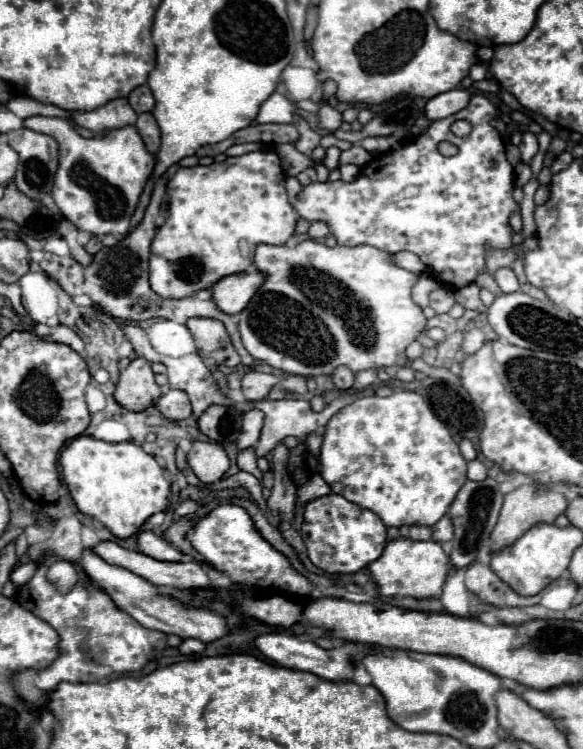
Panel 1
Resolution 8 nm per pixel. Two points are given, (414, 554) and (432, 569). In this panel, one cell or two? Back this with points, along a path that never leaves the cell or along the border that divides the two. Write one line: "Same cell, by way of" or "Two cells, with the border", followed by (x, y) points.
Same cell, by way of (419, 569)

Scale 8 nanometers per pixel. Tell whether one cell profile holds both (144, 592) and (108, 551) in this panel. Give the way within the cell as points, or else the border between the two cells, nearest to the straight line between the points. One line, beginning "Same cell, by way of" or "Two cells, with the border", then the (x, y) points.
Two cells, with the border (90, 549), (94, 551), (94, 554), (102, 558), (104, 562), (126, 568), (126, 570), (130, 570), (130, 572), (145, 578), (154, 586), (159, 587)

